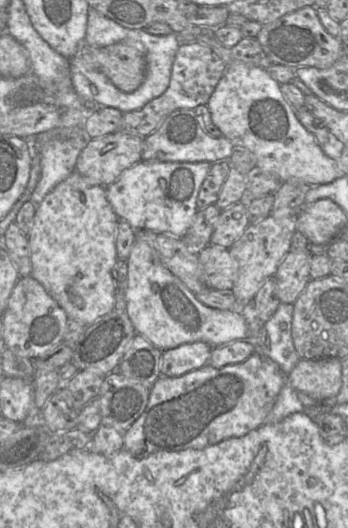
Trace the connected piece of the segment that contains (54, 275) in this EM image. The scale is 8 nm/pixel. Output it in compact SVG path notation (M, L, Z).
M77 171L37 206L28 237L31 276L60 305L69 320L88 326L114 310L112 269L117 262L115 237L119 222L107 200L106 187L88 184Z

